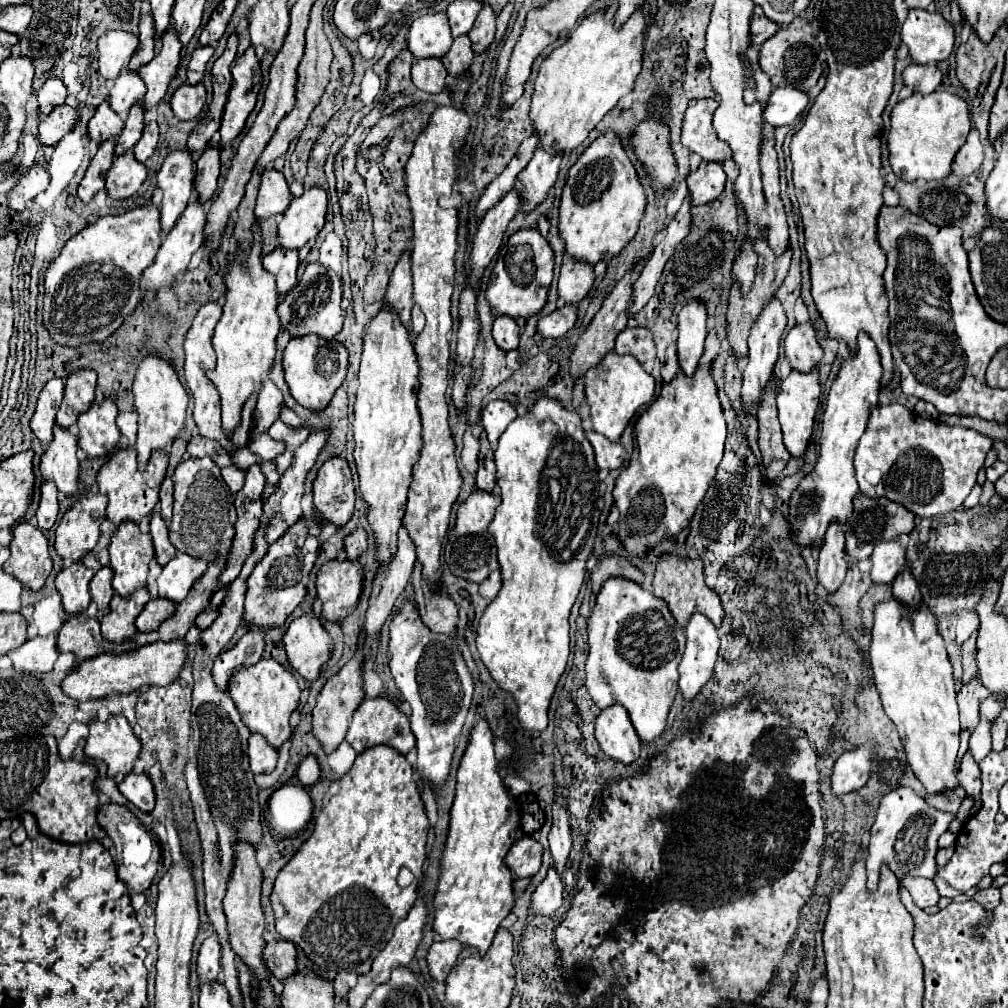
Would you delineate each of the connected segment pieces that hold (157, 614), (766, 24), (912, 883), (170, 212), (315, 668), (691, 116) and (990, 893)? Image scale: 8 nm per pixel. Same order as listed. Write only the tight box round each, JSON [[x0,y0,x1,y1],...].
[[136,598,176,632],[750,6,780,48],[900,876,940,908],[158,148,194,232],[284,614,334,682],[682,98,732,162],[974,886,1000,914]]

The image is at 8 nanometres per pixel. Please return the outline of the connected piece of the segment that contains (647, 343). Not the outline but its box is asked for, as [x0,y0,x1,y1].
[616,328,656,362]

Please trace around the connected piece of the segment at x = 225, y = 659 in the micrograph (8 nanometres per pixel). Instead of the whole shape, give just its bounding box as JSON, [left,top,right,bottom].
[212,628,264,690]

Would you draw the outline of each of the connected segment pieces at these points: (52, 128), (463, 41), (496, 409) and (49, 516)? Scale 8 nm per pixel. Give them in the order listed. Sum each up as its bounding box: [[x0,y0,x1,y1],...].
[[40,104,76,146],[442,36,474,76],[482,400,516,448],[36,482,58,532]]

